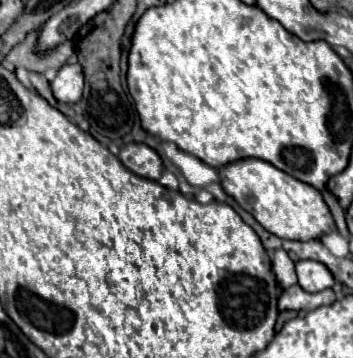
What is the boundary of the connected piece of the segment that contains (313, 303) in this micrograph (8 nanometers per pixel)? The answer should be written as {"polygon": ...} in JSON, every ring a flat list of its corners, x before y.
{"polygon":[[292,285,282,291,278,299,280,309,294,309,294,311,314,311,322,305,330,305,336,301,336,295,332,289,324,289,320,293,308,293,300,289,300,285]]}

